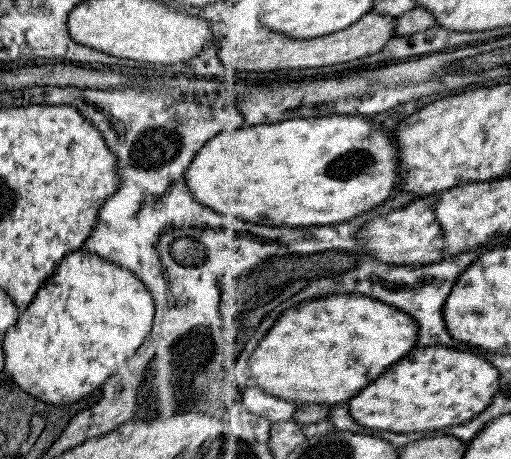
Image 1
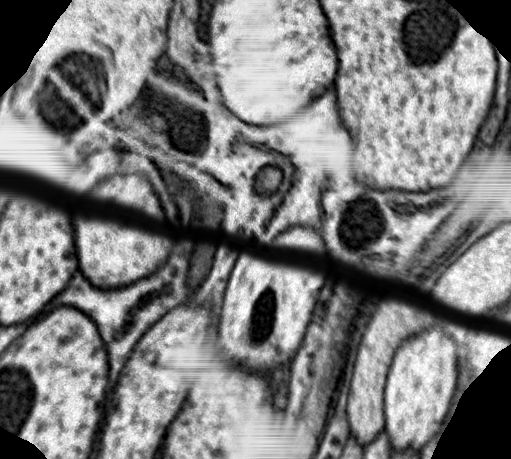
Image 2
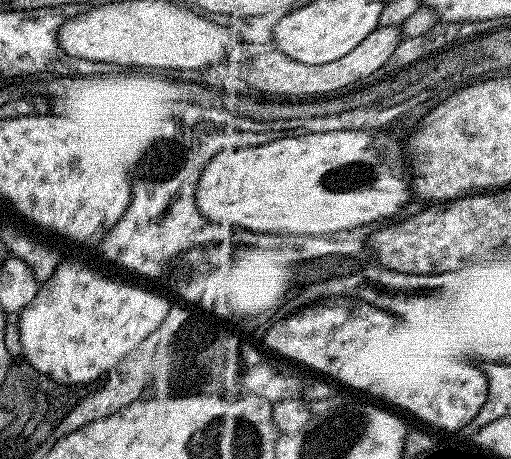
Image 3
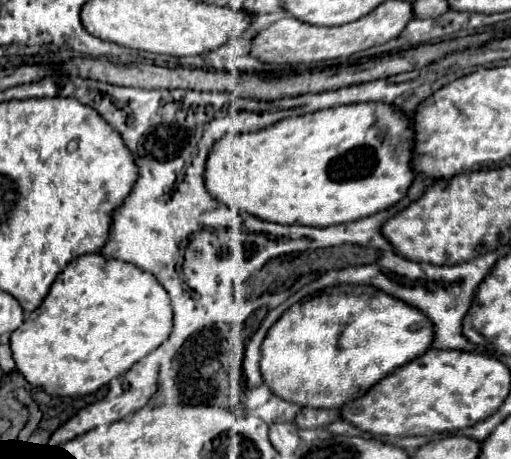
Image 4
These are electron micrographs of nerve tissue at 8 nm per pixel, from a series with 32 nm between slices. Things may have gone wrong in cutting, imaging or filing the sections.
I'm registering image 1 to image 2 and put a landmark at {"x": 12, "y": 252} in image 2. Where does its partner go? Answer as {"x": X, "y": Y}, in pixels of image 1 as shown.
{"x": 440, "y": 405}

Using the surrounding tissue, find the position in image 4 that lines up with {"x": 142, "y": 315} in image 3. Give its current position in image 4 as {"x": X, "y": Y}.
{"x": 140, "y": 333}

